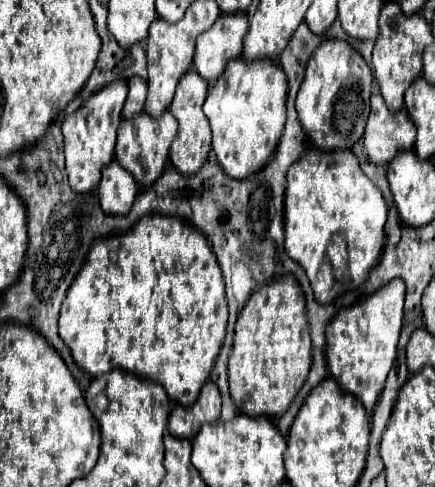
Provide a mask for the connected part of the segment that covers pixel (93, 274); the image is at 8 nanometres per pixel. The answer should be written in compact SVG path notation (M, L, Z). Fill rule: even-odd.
M146 214L122 236L96 240L82 272L74 278L60 310L60 336L70 348L74 362L90 376L120 368L164 386L168 396L190 406L220 354L228 322L228 306L220 266L206 238L194 224L178 216Z

